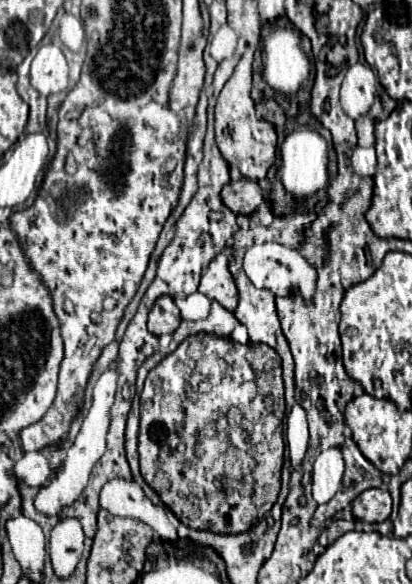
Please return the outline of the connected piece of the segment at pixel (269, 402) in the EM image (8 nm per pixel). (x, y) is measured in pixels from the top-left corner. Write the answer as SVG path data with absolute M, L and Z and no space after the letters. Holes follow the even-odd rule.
M205 333L187 337L171 355L151 369L145 379L139 425L141 475L187 527L223 535L249 531L263 519L263 515L267 515L267 511L271 511L279 495L285 451L283 417L281 359L271 347L239 345L231 339ZM237 463L241 465L241 473L233 471L239 467Z

